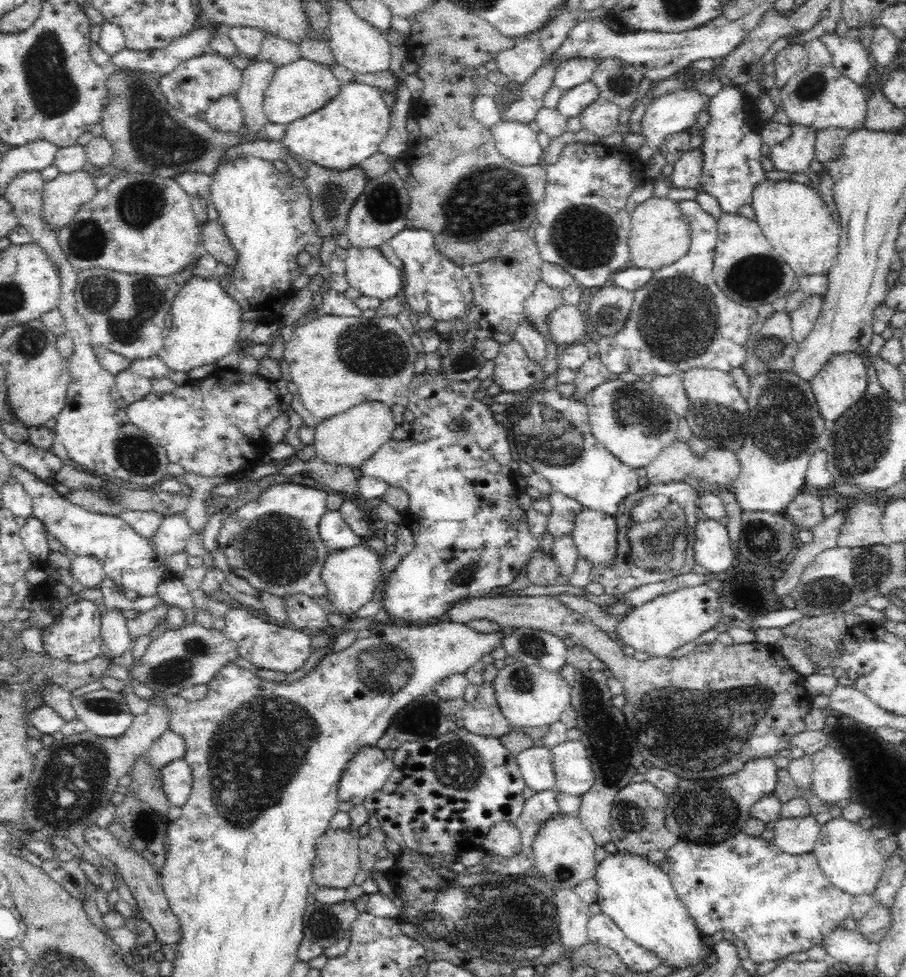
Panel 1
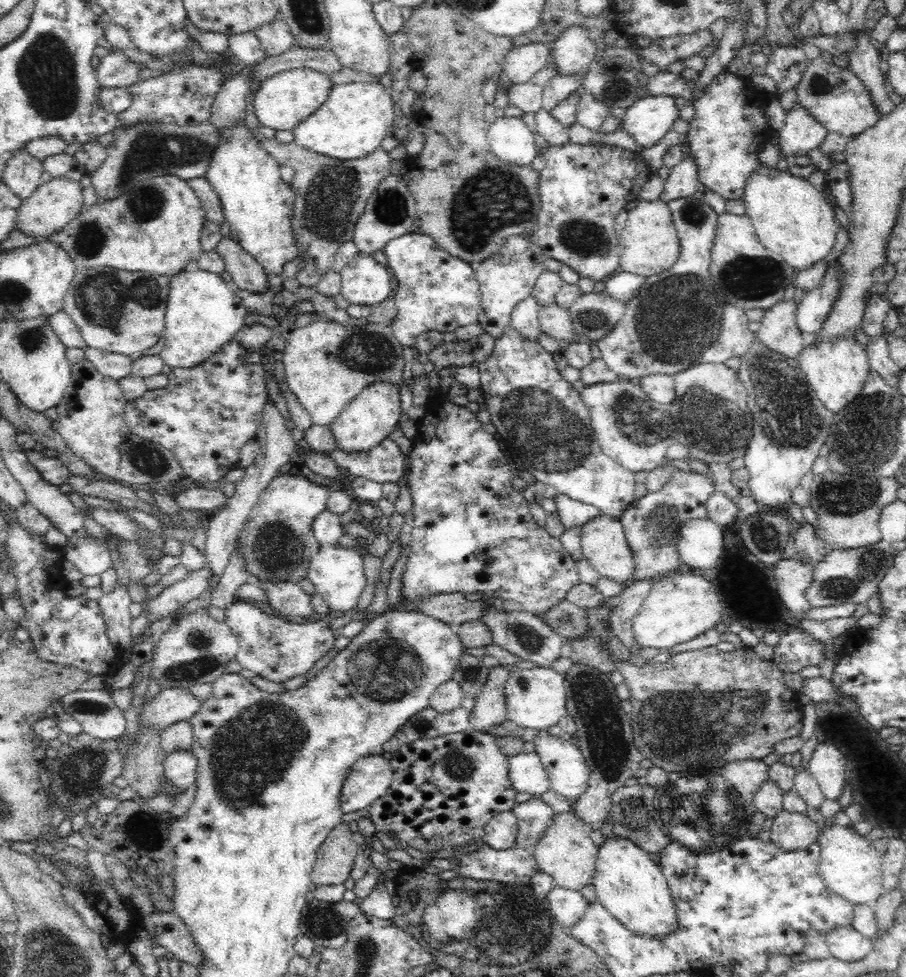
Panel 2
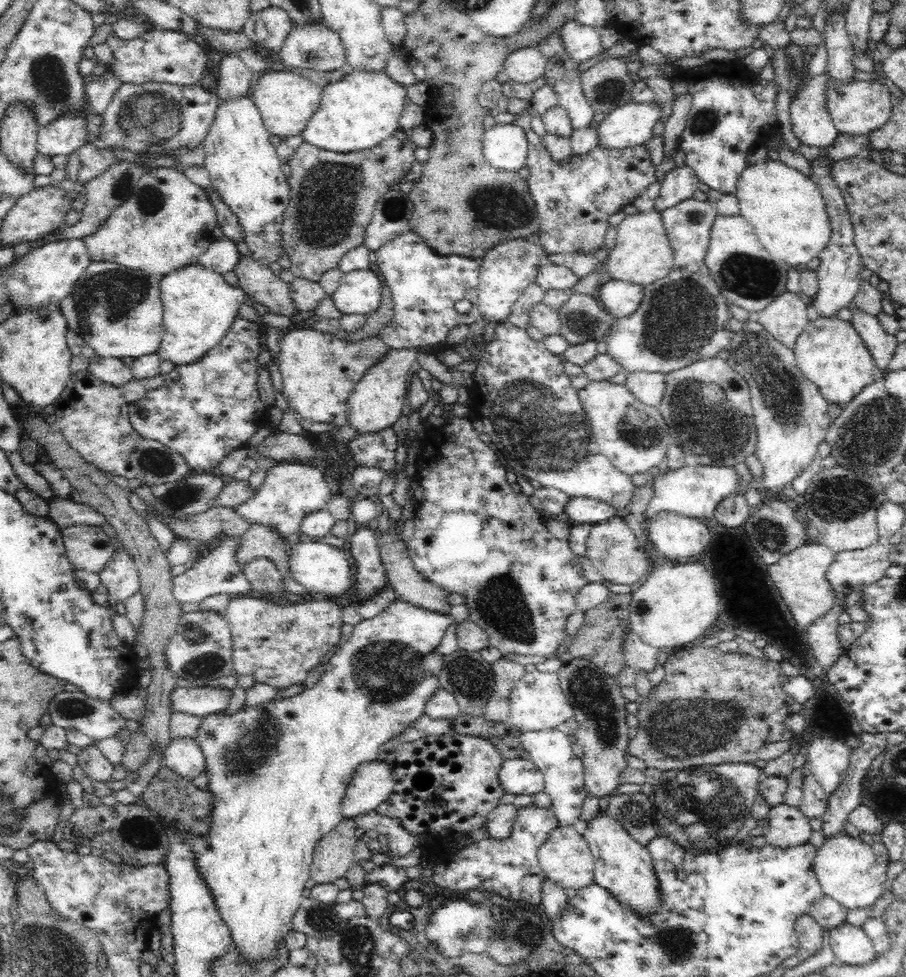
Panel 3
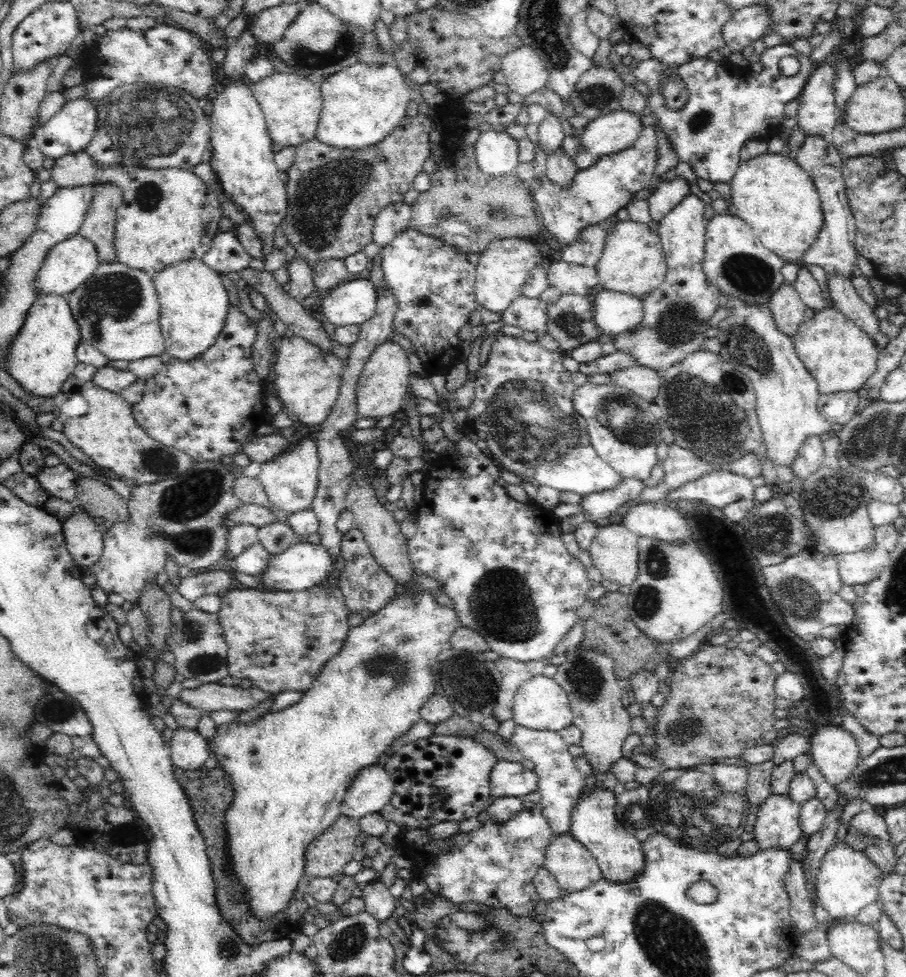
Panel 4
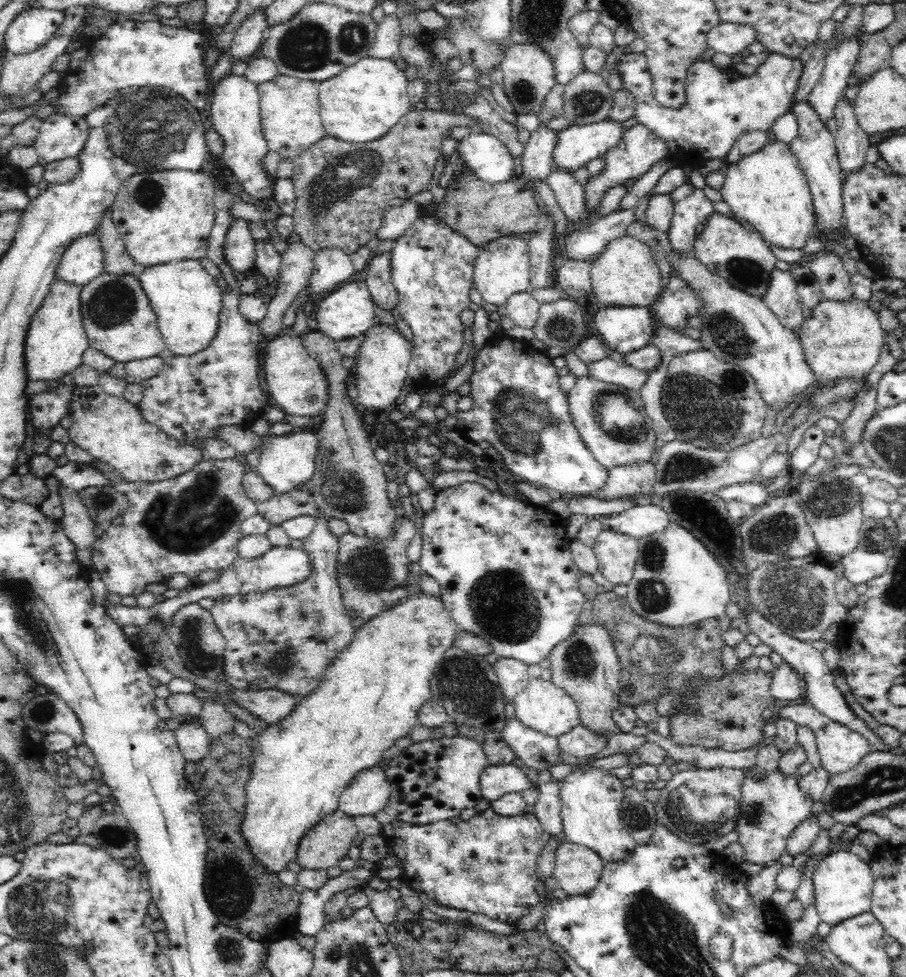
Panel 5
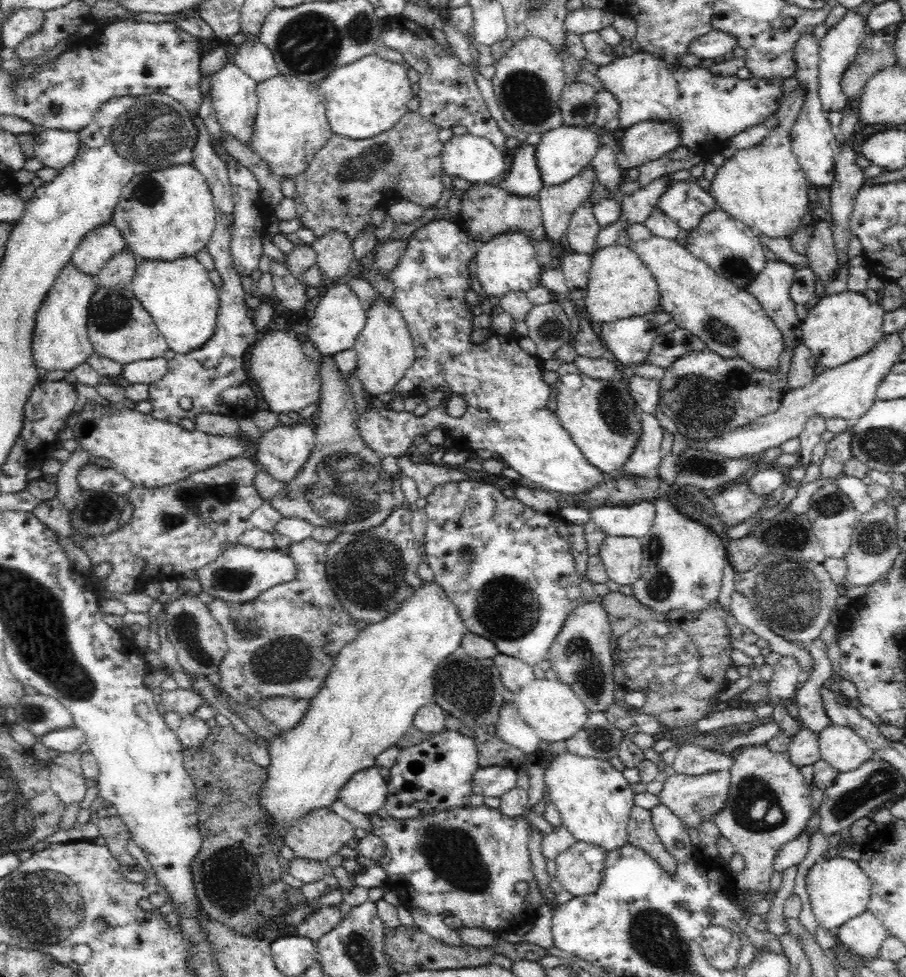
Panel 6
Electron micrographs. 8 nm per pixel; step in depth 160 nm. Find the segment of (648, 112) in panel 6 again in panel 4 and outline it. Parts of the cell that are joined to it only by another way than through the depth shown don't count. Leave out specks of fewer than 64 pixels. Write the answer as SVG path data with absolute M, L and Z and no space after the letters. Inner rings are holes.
M788 43L767 48L763 59L760 61L763 62L763 70L758 72L758 76L751 70L750 74L736 74L736 88L734 74L708 58L690 60L678 68L664 66L654 58L634 59L627 70L636 77L636 81L646 83L651 90L646 96L646 107L653 109L655 127L666 133L666 139L676 151L677 160L689 164L697 178L729 183L742 161L740 148L743 144L750 139L764 138L770 128L783 123L786 118L784 106L798 98L812 73L811 59ZM787 56L794 56L800 61L800 71L794 76L784 76L778 67L780 60ZM667 73L682 79L689 90L688 100L680 110L668 108L664 95L660 93L661 77Z

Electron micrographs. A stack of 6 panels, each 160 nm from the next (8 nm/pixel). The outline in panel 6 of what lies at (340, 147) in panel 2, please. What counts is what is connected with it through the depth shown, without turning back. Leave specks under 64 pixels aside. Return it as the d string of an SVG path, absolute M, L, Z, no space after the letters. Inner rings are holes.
M373 54L344 68L336 68L319 81L317 87L321 96L326 96L325 113L333 134L364 140L392 128L409 111L406 104L415 96L407 72L401 63L390 62Z

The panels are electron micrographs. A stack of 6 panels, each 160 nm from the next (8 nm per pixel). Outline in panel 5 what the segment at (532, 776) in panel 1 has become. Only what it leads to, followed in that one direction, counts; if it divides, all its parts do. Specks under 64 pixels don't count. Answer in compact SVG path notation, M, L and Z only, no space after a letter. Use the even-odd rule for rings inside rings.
M510 764L488 765L480 774L480 790L484 799L492 802L508 793L521 793L532 788L530 778L520 767Z

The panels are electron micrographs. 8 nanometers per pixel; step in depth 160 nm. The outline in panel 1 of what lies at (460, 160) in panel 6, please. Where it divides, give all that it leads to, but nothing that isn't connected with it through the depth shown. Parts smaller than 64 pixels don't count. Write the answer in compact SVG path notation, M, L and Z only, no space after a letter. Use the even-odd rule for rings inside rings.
M501 119L491 128L496 148L502 156L522 166L536 166L543 156L537 132L528 124Z

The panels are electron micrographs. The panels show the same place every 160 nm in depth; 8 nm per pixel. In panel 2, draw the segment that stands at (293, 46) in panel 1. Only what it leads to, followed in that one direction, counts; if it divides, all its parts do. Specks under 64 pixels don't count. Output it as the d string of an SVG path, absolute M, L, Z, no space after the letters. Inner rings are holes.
M282 18L274 20L268 26L254 28L254 34L260 39L266 57L277 56L290 50L295 44L289 24Z

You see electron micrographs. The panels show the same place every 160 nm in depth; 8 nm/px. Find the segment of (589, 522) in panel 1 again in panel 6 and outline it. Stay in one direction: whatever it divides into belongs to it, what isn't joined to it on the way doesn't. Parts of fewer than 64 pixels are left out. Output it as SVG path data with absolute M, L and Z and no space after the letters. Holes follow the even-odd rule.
M607 535L600 546L598 556L602 559L607 577L612 582L624 586L634 584L640 578L643 561L640 539Z

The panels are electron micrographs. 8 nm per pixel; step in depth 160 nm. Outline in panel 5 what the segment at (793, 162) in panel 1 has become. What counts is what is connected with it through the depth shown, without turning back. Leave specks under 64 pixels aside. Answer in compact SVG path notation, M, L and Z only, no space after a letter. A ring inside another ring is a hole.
M852 34L850 38L836 42L834 48L826 52L822 75L807 98L807 103L824 124L833 117L838 99L848 88L848 78L853 73L859 50L858 35Z

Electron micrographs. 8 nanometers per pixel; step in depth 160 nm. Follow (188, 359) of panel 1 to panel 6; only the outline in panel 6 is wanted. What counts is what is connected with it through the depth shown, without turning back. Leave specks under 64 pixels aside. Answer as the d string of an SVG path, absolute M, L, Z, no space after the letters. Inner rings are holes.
M195 256L173 261L139 259L130 283L132 293L152 315L170 350L186 354L204 346L214 334L219 289L210 281L208 271Z

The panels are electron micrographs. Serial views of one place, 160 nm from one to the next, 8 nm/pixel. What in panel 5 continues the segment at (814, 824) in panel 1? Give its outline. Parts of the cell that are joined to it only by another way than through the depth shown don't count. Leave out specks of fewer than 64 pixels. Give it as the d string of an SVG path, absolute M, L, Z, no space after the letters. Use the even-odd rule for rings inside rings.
M751 768L744 769L741 800L738 804L738 842L744 847L744 858L748 862L772 866L786 852L789 836L799 824L812 814L814 800L804 794L798 786L799 778L794 774L784 776L779 768L764 778L753 778Z

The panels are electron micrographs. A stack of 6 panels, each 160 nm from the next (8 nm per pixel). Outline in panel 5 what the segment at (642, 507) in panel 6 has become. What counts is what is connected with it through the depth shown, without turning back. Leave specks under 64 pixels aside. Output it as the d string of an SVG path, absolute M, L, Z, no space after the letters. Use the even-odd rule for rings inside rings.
M636 505L620 514L599 517L604 529L612 529L636 540L662 532L670 524L670 516L661 505Z

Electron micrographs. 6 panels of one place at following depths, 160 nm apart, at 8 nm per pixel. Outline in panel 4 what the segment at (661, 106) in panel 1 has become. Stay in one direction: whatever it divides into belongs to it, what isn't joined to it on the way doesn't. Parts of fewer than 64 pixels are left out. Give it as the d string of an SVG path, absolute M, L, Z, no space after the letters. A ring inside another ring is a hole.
M620 109L604 113L584 127L578 147L586 149L594 158L630 148L640 136L644 124L640 114Z

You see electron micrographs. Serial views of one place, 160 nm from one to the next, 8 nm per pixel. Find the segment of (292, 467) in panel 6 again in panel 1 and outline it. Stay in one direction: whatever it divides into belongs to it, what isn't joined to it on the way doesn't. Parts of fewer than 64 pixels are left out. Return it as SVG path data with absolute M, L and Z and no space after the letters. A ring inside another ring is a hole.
M291 482L276 484L266 488L256 500L244 504L231 514L224 515L221 518L218 547L227 556L232 574L244 578L250 586L261 592L269 592L282 598L292 594L304 594L318 601L320 596L327 596L328 589L320 574L330 551L318 530L322 515L328 511L326 495L326 491L310 486Z

